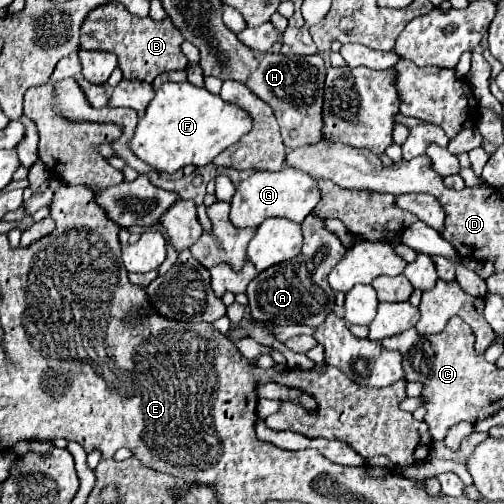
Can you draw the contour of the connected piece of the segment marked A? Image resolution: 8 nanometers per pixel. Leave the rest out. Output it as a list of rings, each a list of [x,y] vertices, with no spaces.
[[[309,214],[303,224],[303,250],[293,260],[271,266],[269,270],[255,276],[255,280],[247,288],[249,312],[255,322],[273,322],[273,320],[289,320],[293,324],[319,326],[325,316],[333,312],[335,292],[329,288],[327,276],[335,268],[335,264],[343,258],[345,248],[339,238],[323,228],[323,220]]]

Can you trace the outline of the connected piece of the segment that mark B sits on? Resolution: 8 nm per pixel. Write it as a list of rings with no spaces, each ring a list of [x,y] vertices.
[[[107,2],[91,10],[91,14],[87,14],[87,22],[83,22],[81,26],[79,50],[111,52],[117,56],[123,78],[153,82],[153,78],[163,72],[185,70],[187,58],[181,52],[183,40],[185,40],[183,34],[175,28],[175,24],[169,18],[165,18],[163,22],[155,22],[151,18],[139,18],[127,12],[123,4]]]

